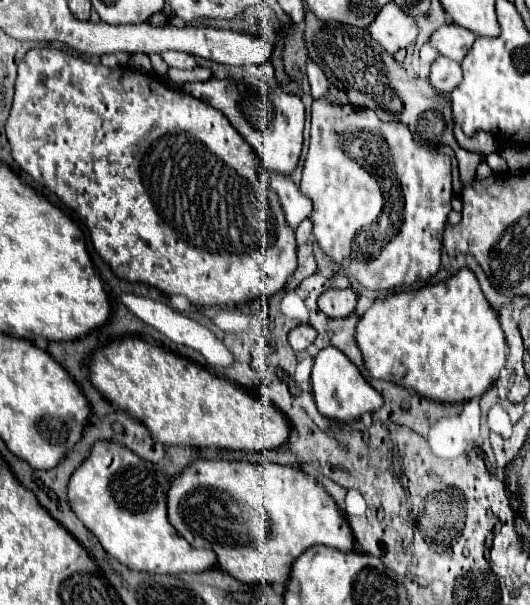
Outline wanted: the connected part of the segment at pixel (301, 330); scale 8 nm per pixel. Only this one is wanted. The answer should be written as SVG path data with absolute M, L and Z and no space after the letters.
M309 324L297 326L295 330L289 332L289 344L291 344L291 348L293 348L295 354L309 350L315 344L315 338L317 338L315 328L311 328Z

